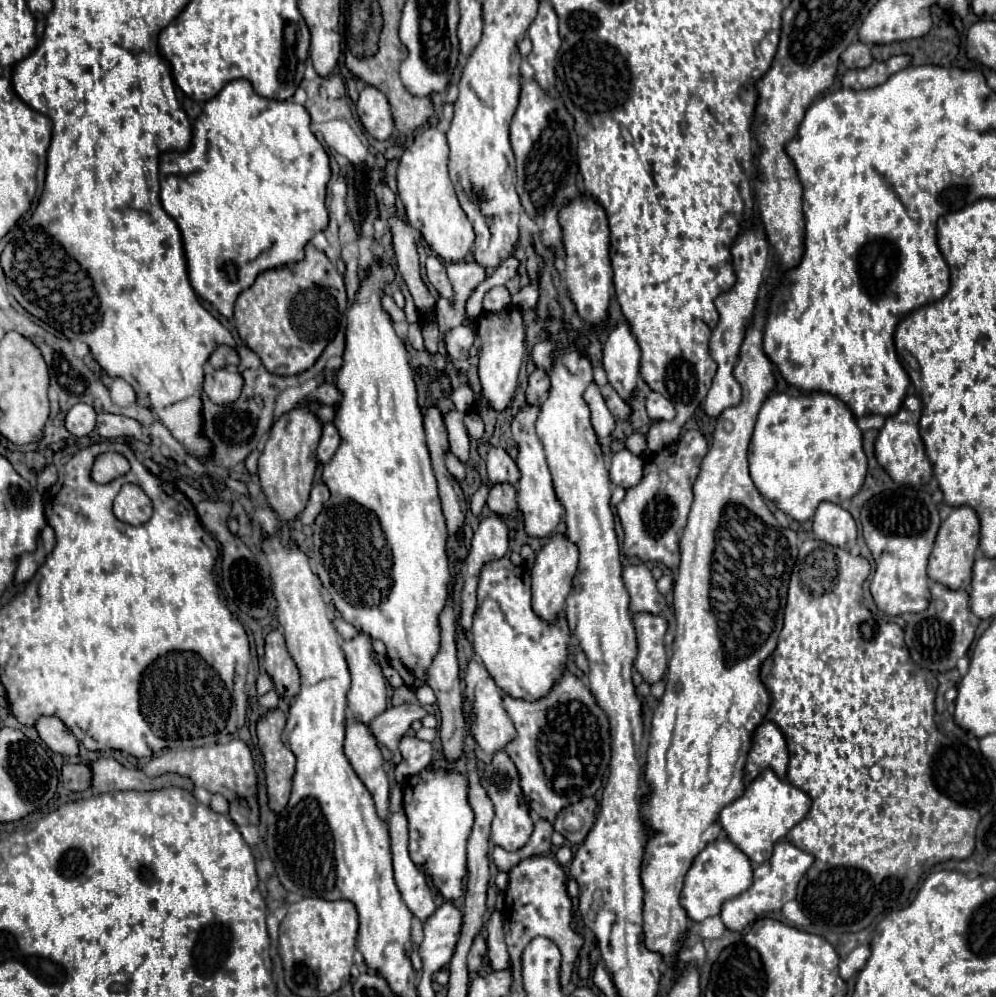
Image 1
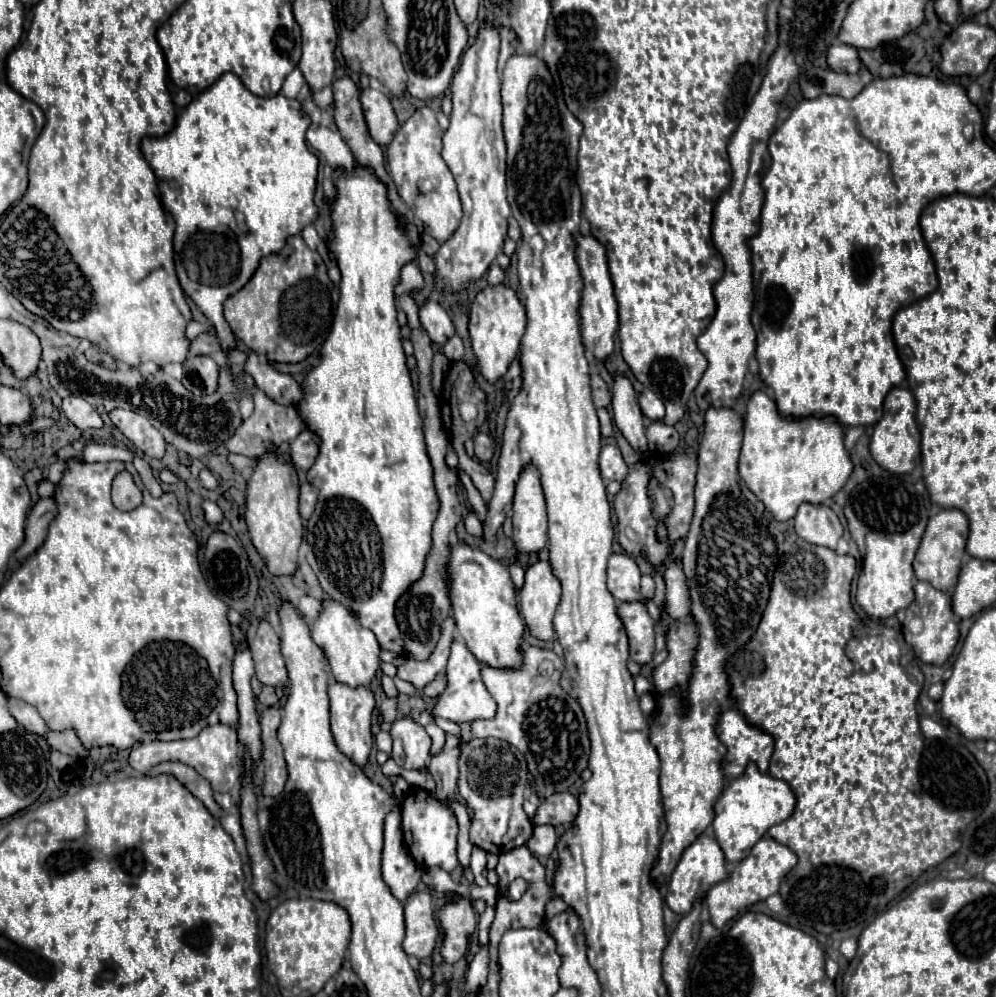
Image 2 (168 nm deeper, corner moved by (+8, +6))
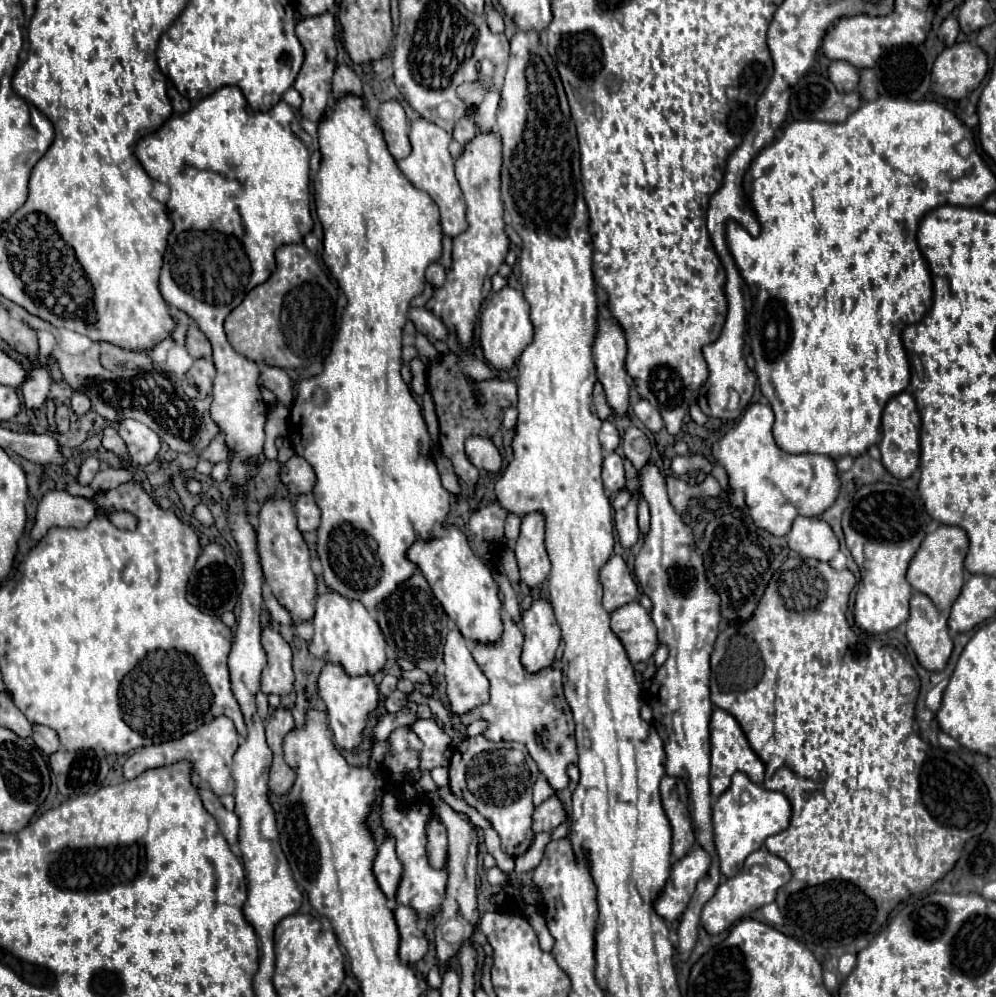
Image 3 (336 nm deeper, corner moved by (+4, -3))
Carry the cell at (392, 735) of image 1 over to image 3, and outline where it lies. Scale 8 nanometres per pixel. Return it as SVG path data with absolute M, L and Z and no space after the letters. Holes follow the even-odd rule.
M453 627L447 635L443 661L449 705L455 715L463 715L473 707L489 701L489 681L479 669L479 665L475 665L475 659L469 651L469 643L457 627Z

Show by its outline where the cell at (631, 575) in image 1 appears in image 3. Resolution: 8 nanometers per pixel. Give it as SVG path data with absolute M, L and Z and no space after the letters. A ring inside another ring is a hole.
M611 555L601 567L599 581L603 585L603 607L609 613L637 599L637 583L619 555Z

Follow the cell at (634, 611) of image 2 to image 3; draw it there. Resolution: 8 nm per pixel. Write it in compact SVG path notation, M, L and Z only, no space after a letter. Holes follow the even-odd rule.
M631 601L611 613L611 631L623 643L633 663L649 661L657 649L657 629L637 601Z

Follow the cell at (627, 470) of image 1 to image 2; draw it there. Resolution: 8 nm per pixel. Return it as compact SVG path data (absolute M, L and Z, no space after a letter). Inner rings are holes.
M613 444L603 446L601 456L599 456L599 468L601 468L601 476L605 480L623 482L627 478L627 464L625 464L619 448Z

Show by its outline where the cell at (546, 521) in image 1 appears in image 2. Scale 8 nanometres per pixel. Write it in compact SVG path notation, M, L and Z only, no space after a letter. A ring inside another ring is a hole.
M525 464L513 496L513 540L519 552L539 552L547 542L545 496L535 464Z

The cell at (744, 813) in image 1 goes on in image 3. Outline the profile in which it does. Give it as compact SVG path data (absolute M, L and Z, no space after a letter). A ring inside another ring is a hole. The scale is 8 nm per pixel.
M735 773L731 777L729 789L713 805L713 831L715 847L721 861L721 873L725 877L735 877L743 867L747 855L757 851L769 835L781 833L787 829L791 819L791 805L787 797L779 791L767 791L763 785L749 781L745 773Z

